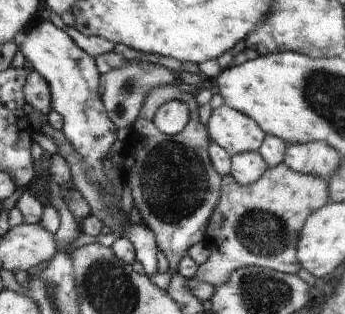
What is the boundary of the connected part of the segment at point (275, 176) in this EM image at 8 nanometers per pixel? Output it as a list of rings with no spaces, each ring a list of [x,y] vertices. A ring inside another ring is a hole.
[[[284,162],[276,167],[271,167],[252,185],[240,185],[232,174],[223,178],[223,191],[220,203],[217,205],[213,217],[209,221],[208,233],[202,241],[204,247],[210,251],[206,263],[198,265],[198,271],[193,279],[210,283],[214,287],[225,284],[233,272],[242,267],[268,268],[282,273],[298,273],[301,269],[296,257],[296,245],[304,223],[311,213],[324,208],[328,201],[329,185],[321,177],[298,173]]]

